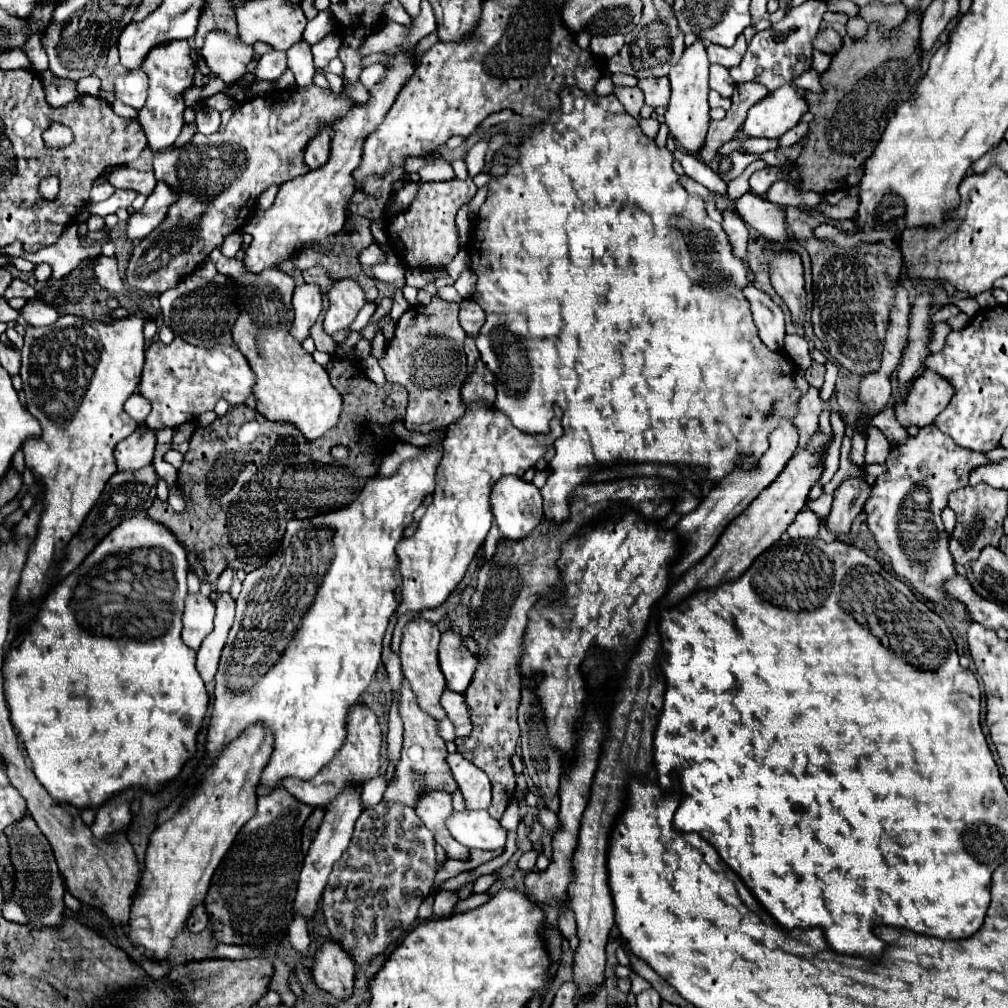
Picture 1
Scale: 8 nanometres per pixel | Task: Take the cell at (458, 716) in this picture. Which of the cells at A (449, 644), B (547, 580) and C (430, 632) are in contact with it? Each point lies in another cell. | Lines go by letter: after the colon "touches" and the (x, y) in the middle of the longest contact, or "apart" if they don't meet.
A: touches (455, 691)
B: touches (470, 717)
C: touches (441, 703)

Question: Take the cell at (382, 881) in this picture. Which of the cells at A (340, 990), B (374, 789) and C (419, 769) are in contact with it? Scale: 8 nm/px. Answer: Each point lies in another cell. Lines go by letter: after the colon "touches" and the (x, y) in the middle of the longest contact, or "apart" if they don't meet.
A: touches (344, 949)
B: touches (372, 806)
C: touches (399, 803)

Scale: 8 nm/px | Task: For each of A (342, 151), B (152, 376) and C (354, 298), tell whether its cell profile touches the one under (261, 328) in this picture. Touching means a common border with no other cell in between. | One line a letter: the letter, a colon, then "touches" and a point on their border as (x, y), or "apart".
A: touches (260, 272)
B: touches (249, 366)
C: apart

